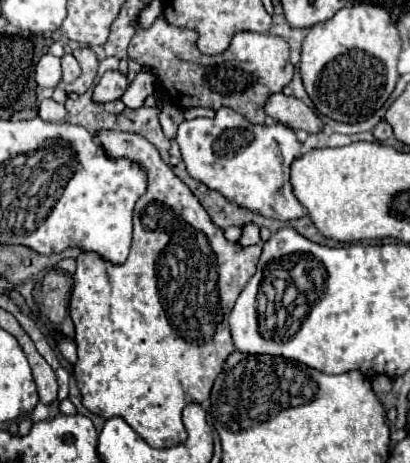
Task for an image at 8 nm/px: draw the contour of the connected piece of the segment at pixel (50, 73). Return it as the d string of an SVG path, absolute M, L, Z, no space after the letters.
M44 54L36 66L36 82L40 88L56 88L62 82L60 58Z

